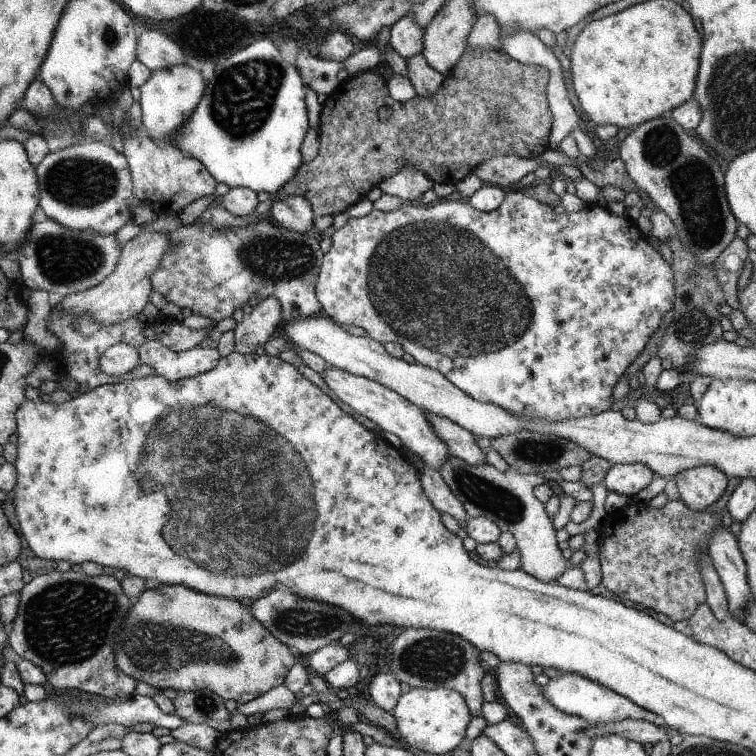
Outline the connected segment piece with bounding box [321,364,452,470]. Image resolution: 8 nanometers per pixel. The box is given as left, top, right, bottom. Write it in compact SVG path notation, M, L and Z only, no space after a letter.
M330 364L325 368L321 377L330 390L338 396L338 400L348 404L354 412L358 412L358 414L362 414L362 416L366 416L366 418L378 424L385 432L396 434L396 439L401 444L406 444L414 454L423 458L422 462L424 462L426 468L439 470L441 464L452 455L445 442L442 442L433 431L425 412L418 405L400 396L394 389L380 384L377 380L352 374Z

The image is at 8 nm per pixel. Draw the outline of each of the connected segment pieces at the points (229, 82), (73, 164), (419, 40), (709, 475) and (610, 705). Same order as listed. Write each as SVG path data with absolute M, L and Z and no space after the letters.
M260 38L216 64L214 76L196 111L167 145L199 160L217 183L224 182L231 188L248 187L257 193L264 190L274 195L284 188L302 164L300 146L309 129L305 98L305 82L299 68L280 55L271 39Z
M94 140L74 143L62 150L50 152L35 168L40 181L38 208L41 216L71 229L100 234L114 234L130 220L132 206L136 204L130 164L124 152L118 153L110 144Z
M412 13L405 14L399 18L390 30L389 42L393 49L405 58L414 56L423 49L423 29L413 17Z
M700 465L675 474L682 502L693 511L702 512L724 494L729 478L715 466Z
M562 673L562 675L543 687L546 698L559 708L570 714L581 716L590 722L617 723L626 719L648 721L653 723L656 720L656 713L638 706L625 696L615 693L601 684L595 683L586 677L574 673Z

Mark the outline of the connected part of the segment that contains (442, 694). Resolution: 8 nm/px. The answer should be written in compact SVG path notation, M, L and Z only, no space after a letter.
M440 687L437 689L411 689L400 696L392 715L397 722L404 745L414 746L430 754L446 754L465 743L466 728L473 718L469 704L458 691Z

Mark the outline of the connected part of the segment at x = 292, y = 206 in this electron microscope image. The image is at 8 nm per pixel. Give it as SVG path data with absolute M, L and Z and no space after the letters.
M298 195L272 197L271 210L268 214L278 226L304 235L310 234L314 224L314 213L310 201Z

